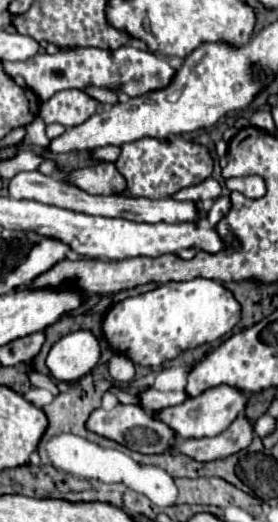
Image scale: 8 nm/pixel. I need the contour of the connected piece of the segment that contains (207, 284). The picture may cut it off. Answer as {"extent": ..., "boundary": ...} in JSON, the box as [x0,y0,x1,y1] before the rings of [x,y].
{"extent":[103,278,241,366],"boundary":[[[193,278],[189,282],[167,282],[157,290],[117,302],[105,314],[103,332],[117,354],[129,356],[141,366],[159,366],[165,360],[173,360],[183,350],[231,334],[239,318],[241,308],[223,284],[207,278]]]}

